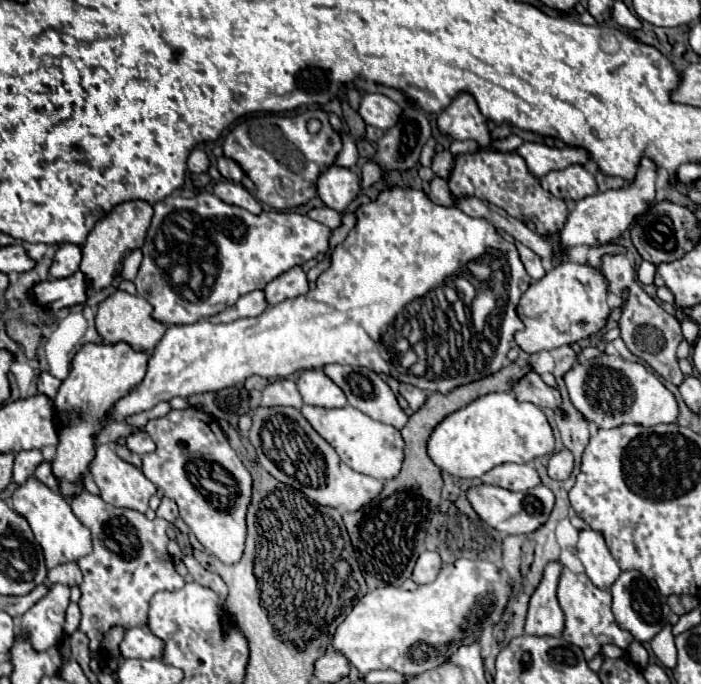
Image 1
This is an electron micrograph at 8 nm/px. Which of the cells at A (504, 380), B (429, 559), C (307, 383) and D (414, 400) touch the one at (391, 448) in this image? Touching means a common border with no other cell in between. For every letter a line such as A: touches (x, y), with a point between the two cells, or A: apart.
A: touches (403, 457)
B: apart
C: touches (325, 407)
D: apart

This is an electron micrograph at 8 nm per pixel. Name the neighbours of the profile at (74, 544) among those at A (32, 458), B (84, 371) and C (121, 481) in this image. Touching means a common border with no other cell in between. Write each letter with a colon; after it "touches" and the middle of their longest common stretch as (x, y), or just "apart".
A: touches (26, 481)
B: touches (62, 495)
C: apart

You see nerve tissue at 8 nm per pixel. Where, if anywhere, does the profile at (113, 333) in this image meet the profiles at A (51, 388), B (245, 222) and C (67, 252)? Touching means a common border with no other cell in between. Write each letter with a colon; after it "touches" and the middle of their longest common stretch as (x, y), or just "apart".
A: apart
B: touches (151, 310)
C: apart

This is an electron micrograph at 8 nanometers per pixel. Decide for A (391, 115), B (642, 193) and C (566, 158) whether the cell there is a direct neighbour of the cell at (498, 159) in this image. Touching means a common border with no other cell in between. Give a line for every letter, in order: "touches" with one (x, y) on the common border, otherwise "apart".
A: apart
B: touches (566, 220)
C: touches (526, 166)

